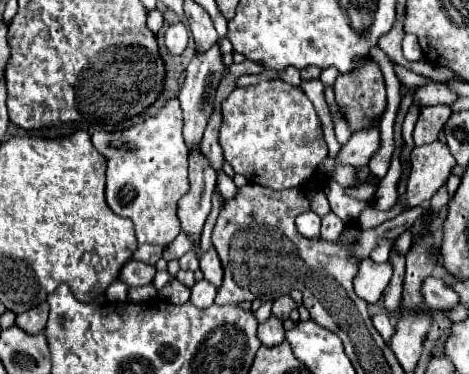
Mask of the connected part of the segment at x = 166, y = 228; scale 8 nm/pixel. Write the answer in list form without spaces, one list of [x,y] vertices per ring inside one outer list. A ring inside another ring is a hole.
[[[168,101],[156,117],[148,117],[136,127],[124,131],[96,131],[94,147],[106,157],[106,201],[108,207],[134,221],[138,243],[166,247],[180,233],[176,203],[188,191],[188,149],[182,137],[180,103]]]

